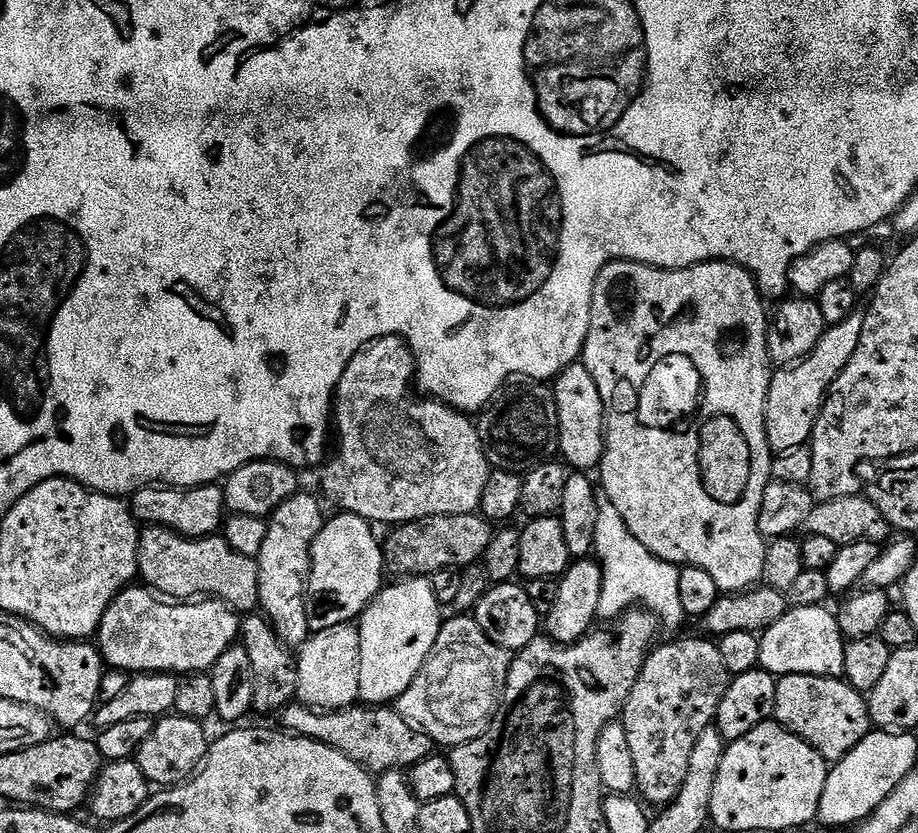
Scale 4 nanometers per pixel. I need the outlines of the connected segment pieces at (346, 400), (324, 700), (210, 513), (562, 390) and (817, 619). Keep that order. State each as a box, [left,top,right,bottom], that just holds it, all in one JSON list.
[[320,336,490,526],[296,623,360,710],[130,483,226,540],[554,362,604,474],[759,604,844,677]]

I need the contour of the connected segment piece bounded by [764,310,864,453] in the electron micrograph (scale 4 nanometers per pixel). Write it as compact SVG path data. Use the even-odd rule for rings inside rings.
M860 310L850 314L846 322L827 325L822 338L818 338L818 346L814 346L809 356L794 365L773 371L764 403L764 429L773 453L794 450L811 441L824 396L838 374L846 370L850 358L854 358L854 350L858 350L858 338L862 338L863 325L864 312Z

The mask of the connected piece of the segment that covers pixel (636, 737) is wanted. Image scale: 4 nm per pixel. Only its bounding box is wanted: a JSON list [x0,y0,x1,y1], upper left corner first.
[622,640,730,806]

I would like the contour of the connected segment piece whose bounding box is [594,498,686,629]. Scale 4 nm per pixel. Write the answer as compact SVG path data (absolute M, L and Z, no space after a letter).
M606 498L598 502L598 534L596 535L595 559L602 574L602 602L598 602L598 617L611 622L628 609L647 608L658 617L665 629L676 628L686 620L682 610L682 597L678 594L678 574L680 568L675 564L658 558L622 522L622 514Z

